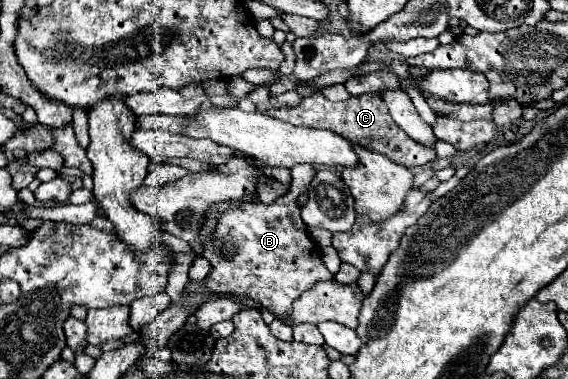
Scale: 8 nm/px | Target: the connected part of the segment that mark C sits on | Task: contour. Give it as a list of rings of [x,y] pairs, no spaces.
[[[316,91],[310,97],[304,97],[300,101],[300,105],[296,107],[282,107],[282,109],[270,109],[266,111],[266,115],[276,117],[276,119],[284,119],[292,125],[300,125],[300,127],[314,127],[314,129],[330,129],[350,141],[360,143],[362,147],[374,151],[374,153],[382,153],[386,155],[390,161],[404,165],[408,169],[412,167],[420,167],[426,163],[432,163],[436,159],[436,151],[434,149],[426,149],[422,145],[418,145],[416,141],[412,141],[390,117],[386,101],[382,99],[382,95],[374,95],[374,93],[364,93],[358,97],[350,97],[344,103],[334,103],[328,101],[320,91]]]

